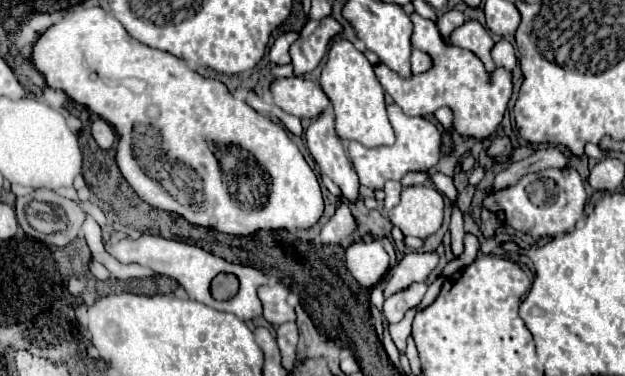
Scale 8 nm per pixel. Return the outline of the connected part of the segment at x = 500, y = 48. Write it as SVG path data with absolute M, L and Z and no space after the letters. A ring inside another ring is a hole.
M507 40L495 42L495 46L493 46L493 50L491 50L491 58L493 58L495 66L505 68L505 70L513 70L515 64L517 64L515 50L513 50L513 46L511 46Z

